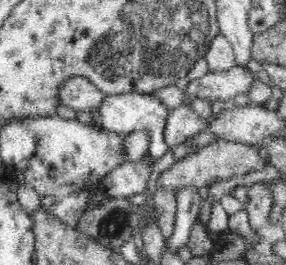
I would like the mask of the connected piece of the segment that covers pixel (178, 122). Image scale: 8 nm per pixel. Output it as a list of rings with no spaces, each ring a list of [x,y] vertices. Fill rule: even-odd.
[[[188,106],[170,110],[164,131],[164,140],[166,140],[168,147],[184,143],[190,137],[205,132],[204,117],[203,114]]]

